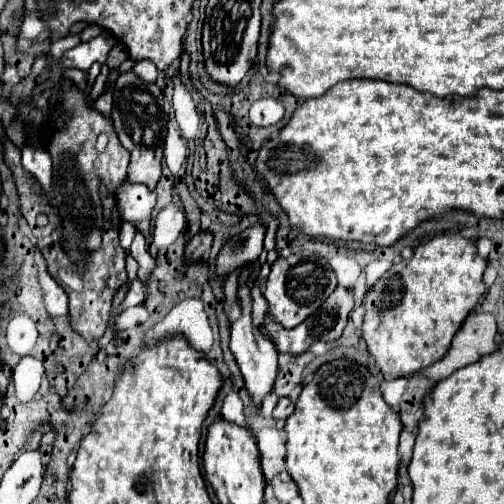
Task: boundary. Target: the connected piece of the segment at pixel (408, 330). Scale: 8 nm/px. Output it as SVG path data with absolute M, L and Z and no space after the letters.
M459 232L455 234L439 234L437 238L429 240L425 246L417 246L411 260L403 260L387 274L383 274L375 288L371 290L365 302L365 316L363 316L363 334L361 338L367 344L369 354L375 358L385 380L395 380L403 376L411 376L437 360L441 360L459 330L461 322L469 312L475 308L479 296L487 290L483 284L483 272L487 268L487 260L477 254L475 242L463 238Z

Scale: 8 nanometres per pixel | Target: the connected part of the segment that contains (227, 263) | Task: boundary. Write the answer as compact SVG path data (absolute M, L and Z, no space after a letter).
M259 220L251 228L247 228L245 232L227 240L223 250L219 252L219 258L217 258L217 274L227 276L235 268L259 258L259 254L263 250L265 230L267 230L265 222Z

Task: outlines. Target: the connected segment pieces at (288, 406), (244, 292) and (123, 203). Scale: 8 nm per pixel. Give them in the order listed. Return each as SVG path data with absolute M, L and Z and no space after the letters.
M281 398L273 410L273 418L279 418L279 420L287 420L291 414L293 414L293 402L289 398Z
M239 286L237 290L239 306L241 306L241 316L231 322L231 352L239 364L239 370L245 378L245 386L253 398L255 404L261 404L265 394L273 390L275 376L277 376L277 348L273 340L263 332L265 324L265 314L267 314L267 300L261 292L261 286Z
M125 180L117 190L117 202L119 202L121 218L131 222L135 228L139 228L149 246L151 244L151 212L157 204L157 194L149 190L145 184L133 184Z

